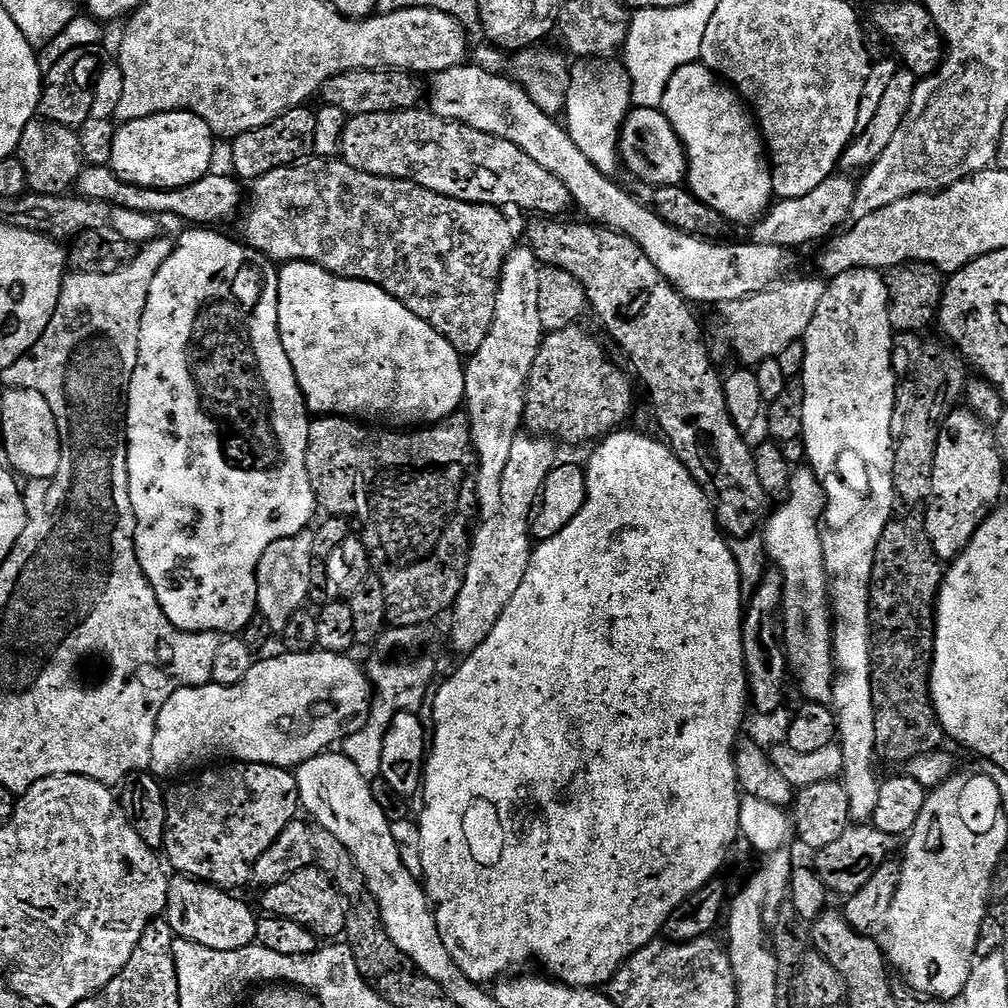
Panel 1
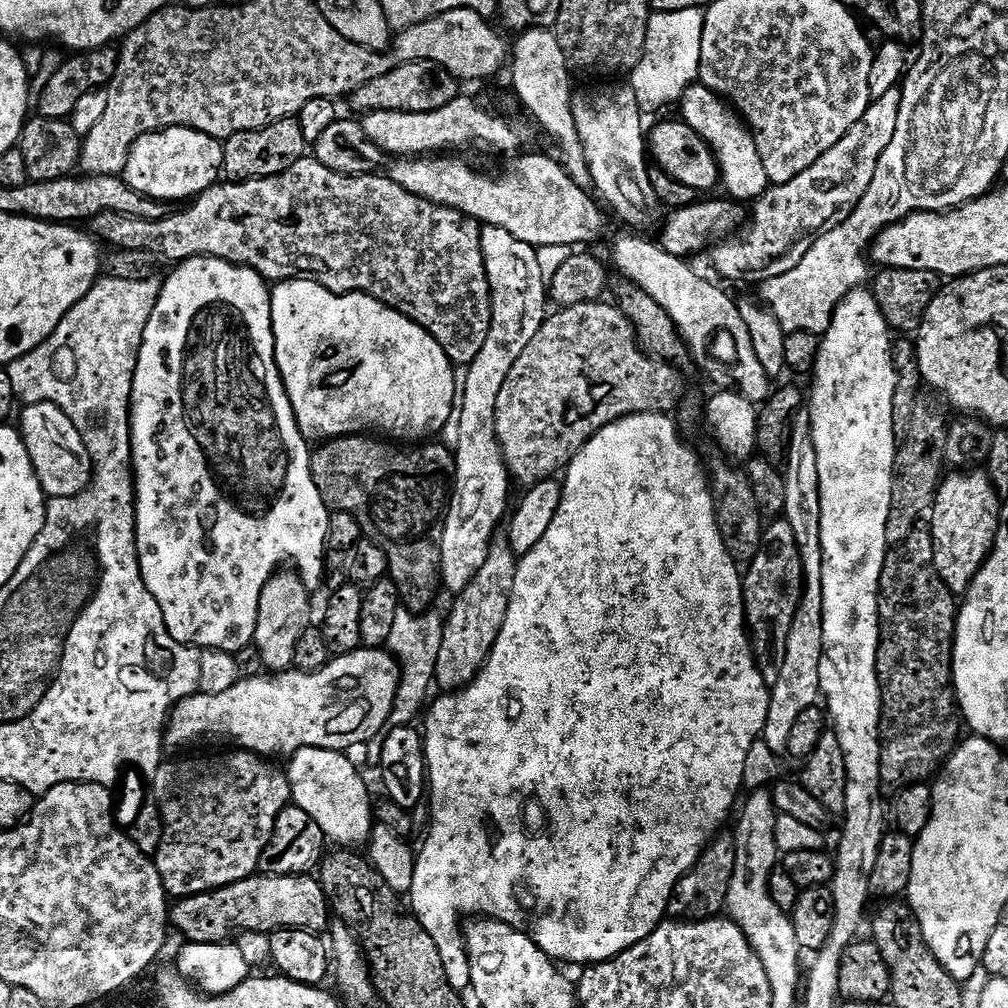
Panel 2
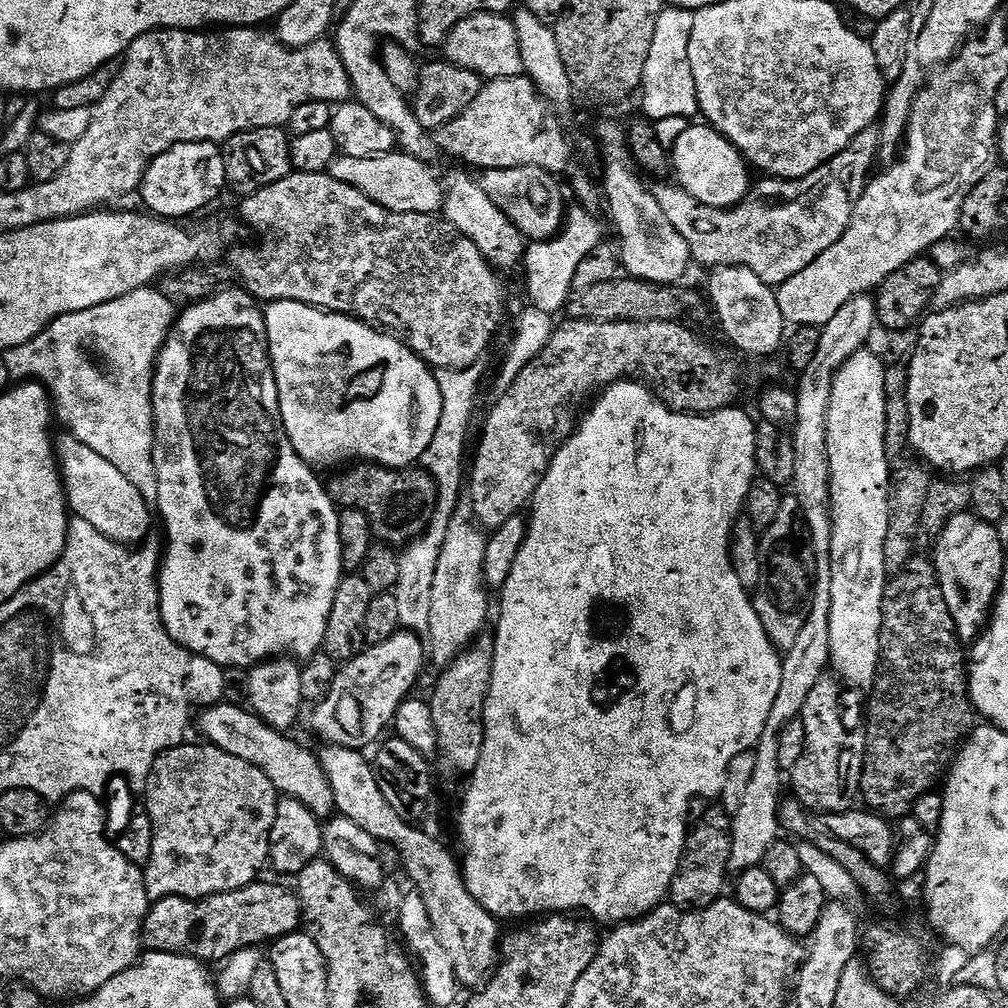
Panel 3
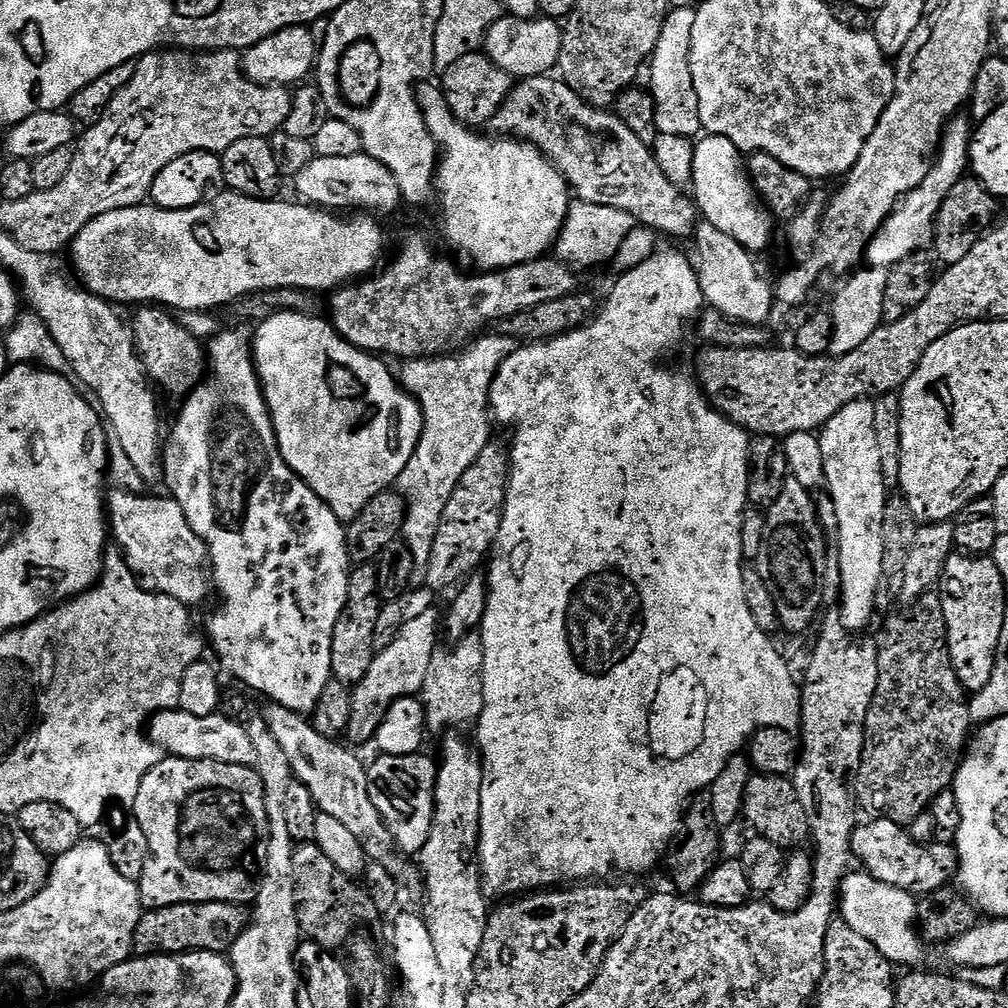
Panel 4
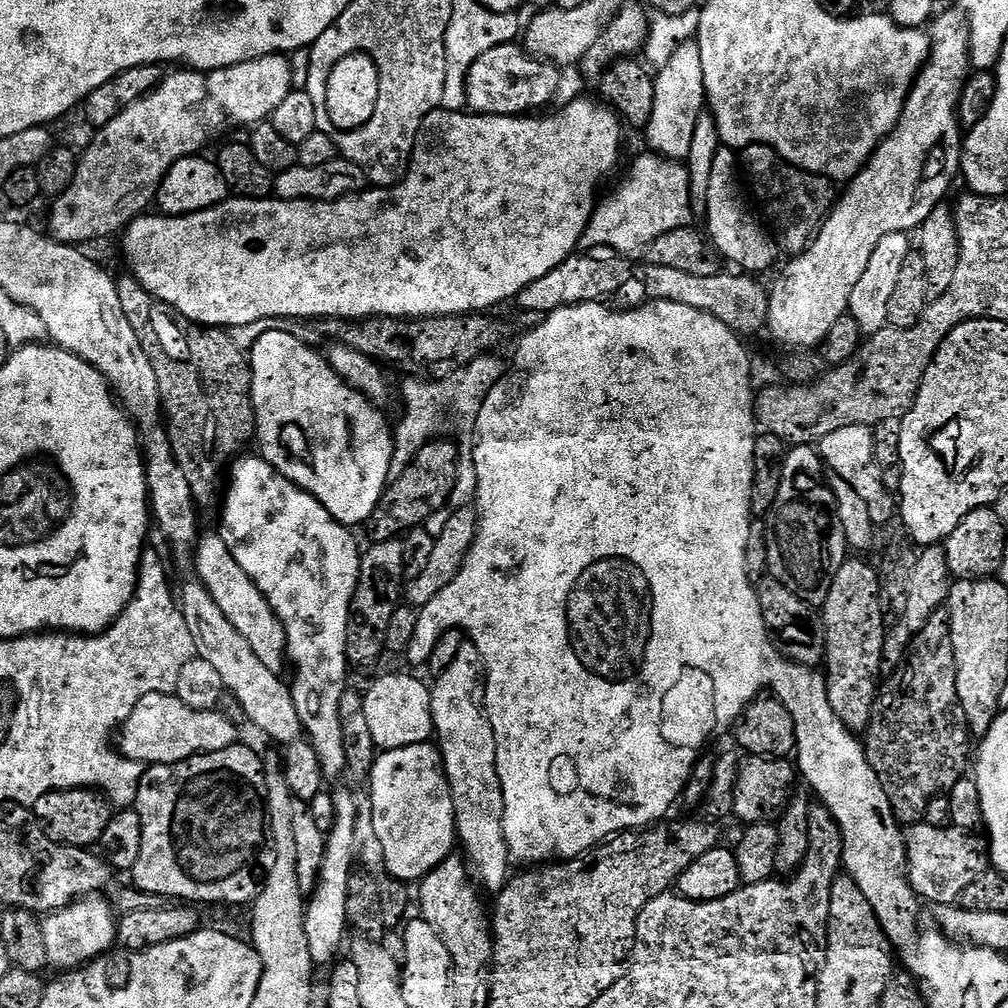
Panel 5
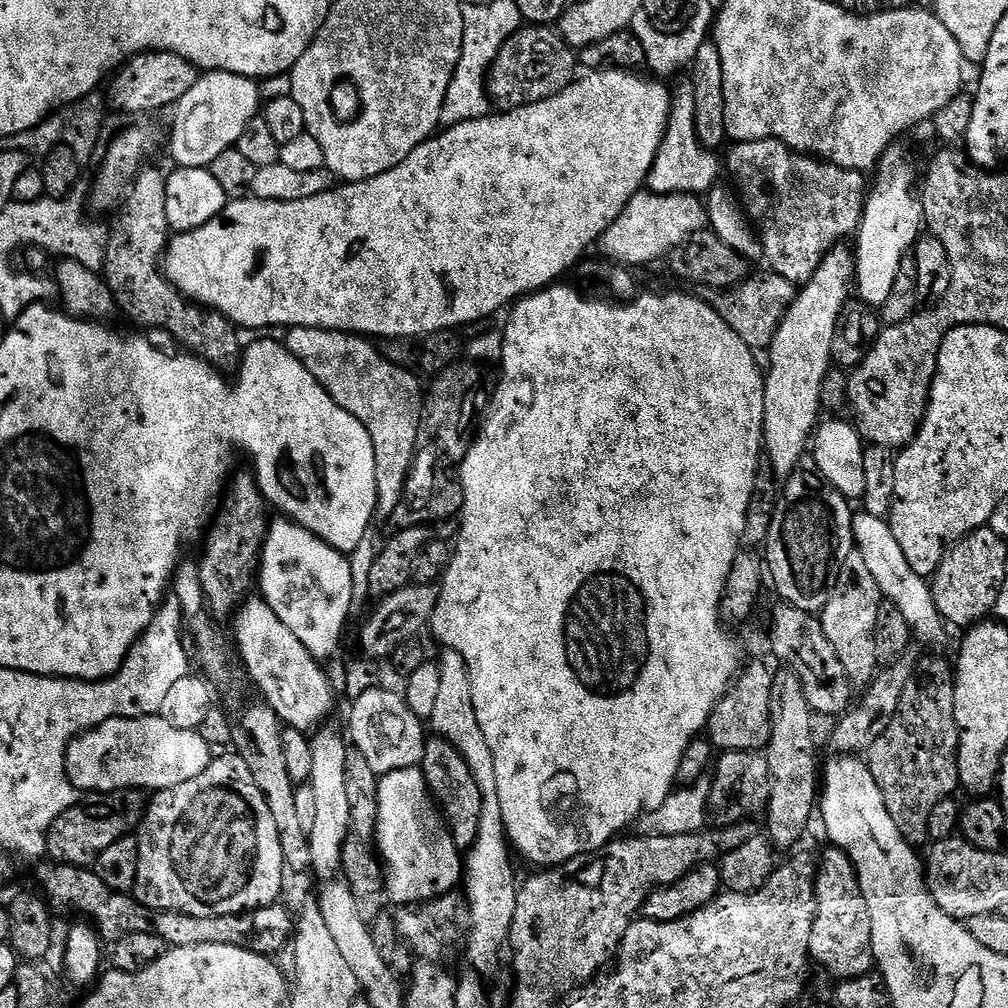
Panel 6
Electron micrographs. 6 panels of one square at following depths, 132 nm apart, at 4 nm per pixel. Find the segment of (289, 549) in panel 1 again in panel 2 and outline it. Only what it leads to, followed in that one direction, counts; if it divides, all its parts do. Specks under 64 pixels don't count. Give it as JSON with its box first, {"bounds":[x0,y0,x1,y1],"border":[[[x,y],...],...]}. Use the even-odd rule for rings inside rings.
{"bounds":[254,570,313,673],"border":[[[280,570],[271,576],[262,590],[262,598],[258,602],[258,626],[254,649],[260,655],[269,673],[287,672],[294,665],[294,650],[298,646],[298,638],[313,623],[312,604],[308,601],[310,589],[301,582],[299,575],[292,570]]]}

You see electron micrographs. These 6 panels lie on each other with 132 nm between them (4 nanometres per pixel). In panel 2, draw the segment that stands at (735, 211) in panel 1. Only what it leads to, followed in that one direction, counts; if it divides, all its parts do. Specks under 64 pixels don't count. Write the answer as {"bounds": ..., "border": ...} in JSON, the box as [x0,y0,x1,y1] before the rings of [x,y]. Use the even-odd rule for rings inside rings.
{"bounds":[678,82,770,202],"border":[[[699,82],[686,90],[678,111],[683,123],[689,124],[716,155],[720,184],[728,191],[725,193],[737,202],[755,202],[770,185],[766,166],[762,166],[762,157],[758,155],[758,146],[754,146],[754,138],[743,119],[721,97]]]}

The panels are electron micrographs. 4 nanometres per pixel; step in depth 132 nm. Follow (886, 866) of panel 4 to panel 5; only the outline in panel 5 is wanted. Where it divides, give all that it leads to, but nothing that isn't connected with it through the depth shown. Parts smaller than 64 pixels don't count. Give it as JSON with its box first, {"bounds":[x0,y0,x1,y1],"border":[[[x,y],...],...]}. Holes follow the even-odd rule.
{"bounds":[906,822,990,905],"border":[[[916,822],[906,832],[908,881],[921,901],[929,905],[955,905],[964,891],[978,882],[990,868],[990,848],[979,835],[959,832],[957,828],[935,829]]]}

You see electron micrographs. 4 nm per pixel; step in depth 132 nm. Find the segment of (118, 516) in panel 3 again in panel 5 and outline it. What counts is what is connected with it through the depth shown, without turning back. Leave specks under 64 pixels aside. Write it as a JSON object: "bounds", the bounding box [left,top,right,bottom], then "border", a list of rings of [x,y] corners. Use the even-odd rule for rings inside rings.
{"bounds":[194,534,288,674],"border":[[[219,534],[212,536],[201,535],[194,549],[194,561],[196,560],[196,572],[199,583],[203,584],[211,594],[214,602],[218,604],[218,610],[222,610],[224,617],[242,634],[242,638],[254,652],[258,662],[266,670],[275,674],[283,673],[286,668],[286,653],[288,643],[284,627],[277,619],[271,606],[266,602],[264,595],[254,586],[252,579],[238,566],[234,554],[226,546],[226,542]]]}

